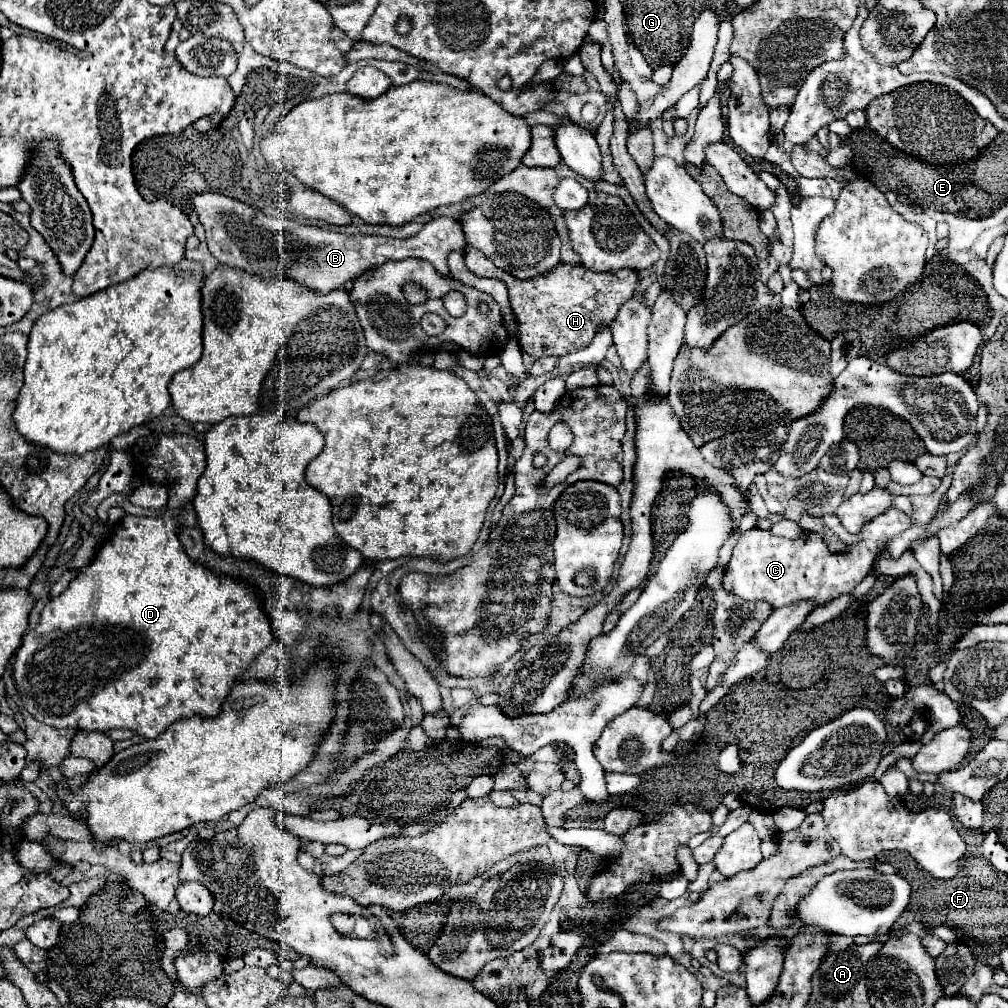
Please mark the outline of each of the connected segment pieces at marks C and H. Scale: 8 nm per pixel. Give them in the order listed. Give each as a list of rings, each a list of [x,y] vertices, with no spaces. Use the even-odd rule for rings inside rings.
[[[891,507],[883,515],[877,515],[867,525],[863,525],[861,533],[859,533],[859,541],[849,545],[847,551],[843,551],[843,553],[831,553],[827,543],[823,541],[823,537],[819,533],[803,531],[799,539],[791,541],[791,539],[777,537],[771,531],[755,527],[751,531],[747,531],[737,541],[737,545],[733,549],[733,555],[727,563],[725,575],[723,575],[723,589],[733,593],[733,595],[739,595],[741,599],[747,599],[747,601],[767,601],[773,609],[793,605],[797,601],[811,601],[815,605],[823,605],[823,603],[827,603],[827,601],[831,601],[831,599],[835,599],[843,593],[851,593],[873,571],[875,561],[877,561],[879,553],[883,551],[885,543],[889,539],[893,539],[895,535],[901,535],[909,527],[911,527],[911,519],[901,509]]]
[[[471,247],[465,249],[465,263],[477,277],[495,277],[505,281],[509,303],[519,325],[519,345],[533,357],[561,357],[587,347],[595,337],[599,323],[609,325],[617,317],[621,305],[635,295],[639,283],[639,273],[633,269],[595,273],[587,271],[583,265],[569,263],[559,263],[547,273],[531,279],[515,279],[497,269],[481,251]]]

